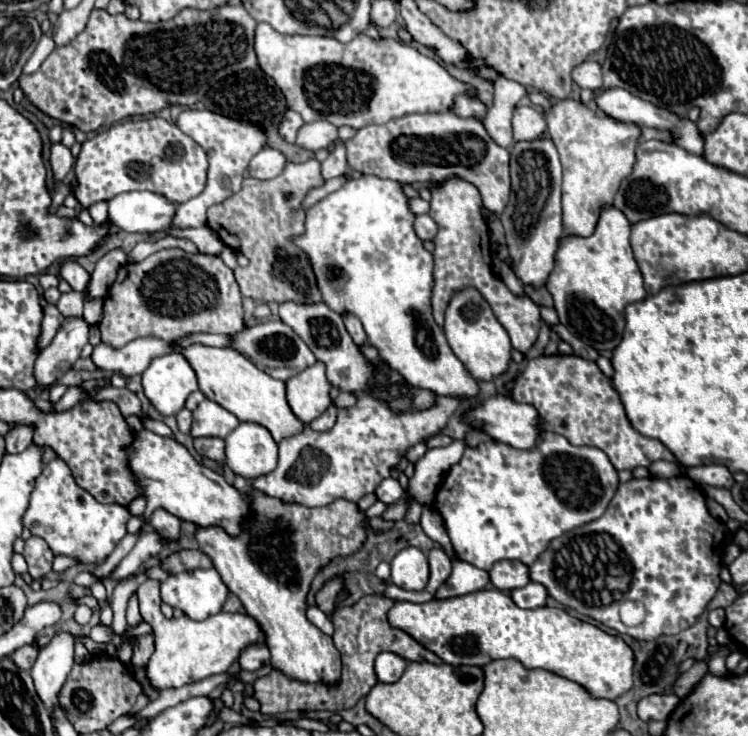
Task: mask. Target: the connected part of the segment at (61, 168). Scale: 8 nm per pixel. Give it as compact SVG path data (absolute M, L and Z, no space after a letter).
M62 143L52 145L50 165L52 165L52 173L54 173L54 185L58 189L60 183L64 181L64 177L68 175L68 171L72 169L72 165L74 165L74 157L72 157L70 149L66 149Z

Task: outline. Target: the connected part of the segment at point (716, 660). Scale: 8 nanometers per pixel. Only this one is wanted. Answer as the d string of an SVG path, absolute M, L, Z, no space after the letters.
M722 645L720 651L718 651L714 657L710 657L710 661L708 661L708 669L710 669L714 675L726 675L726 673L728 673L728 669L726 669L726 665L724 665L724 659L726 659L728 653L730 653L728 647Z

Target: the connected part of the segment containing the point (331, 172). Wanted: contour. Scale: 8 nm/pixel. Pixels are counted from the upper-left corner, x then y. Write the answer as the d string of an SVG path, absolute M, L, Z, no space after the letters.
M336 143L334 151L322 163L322 175L326 179L332 179L332 177L338 177L338 175L344 175L346 169L348 169L348 163L346 163L346 145L344 143Z

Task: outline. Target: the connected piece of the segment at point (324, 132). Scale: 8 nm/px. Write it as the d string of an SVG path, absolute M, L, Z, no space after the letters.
M314 121L314 123L302 125L296 139L300 147L310 149L310 151L326 149L334 141L338 141L338 127L330 125L328 121L318 121L318 123Z

